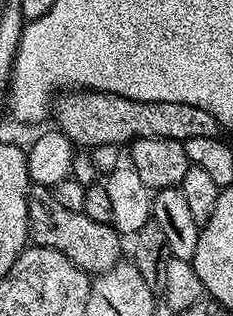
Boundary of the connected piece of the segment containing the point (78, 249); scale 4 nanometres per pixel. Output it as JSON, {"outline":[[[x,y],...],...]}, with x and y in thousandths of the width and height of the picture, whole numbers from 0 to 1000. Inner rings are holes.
{"outline":[[[155,585],[133,595],[120,623],[120,741],[150,778],[249,788],[249,801],[300,813],[318,839],[335,839],[395,877],[472,854],[524,820],[524,747],[476,706],[403,699],[391,687],[369,687],[356,668],[283,661],[270,649],[249,649],[202,589]]]}

